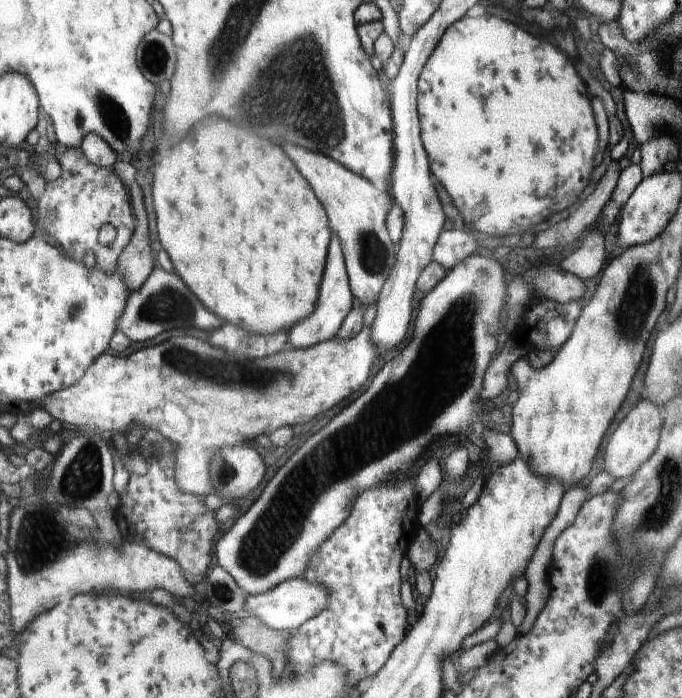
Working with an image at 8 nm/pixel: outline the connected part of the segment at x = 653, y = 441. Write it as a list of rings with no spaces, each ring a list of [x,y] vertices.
[[[639,400],[638,405],[608,438],[608,446],[604,452],[604,469],[612,479],[626,478],[634,475],[640,466],[650,459],[660,443],[661,429],[664,427],[662,409],[654,403]]]

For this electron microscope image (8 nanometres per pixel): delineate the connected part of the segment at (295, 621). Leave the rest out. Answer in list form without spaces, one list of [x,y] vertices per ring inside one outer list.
[[[304,578],[286,580],[272,590],[248,595],[243,609],[244,615],[258,618],[264,627],[276,631],[296,631],[304,622],[319,614],[327,606],[325,589]]]

